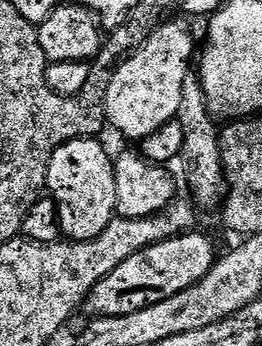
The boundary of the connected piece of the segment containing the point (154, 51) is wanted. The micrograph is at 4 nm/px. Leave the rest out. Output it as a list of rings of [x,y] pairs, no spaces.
[[[166,21],[156,27],[147,37],[147,41],[138,51],[133,52],[124,63],[118,67],[115,77],[111,77],[111,85],[107,89],[105,98],[105,118],[110,128],[114,127],[121,135],[129,139],[140,141],[146,139],[155,129],[174,122],[177,118],[179,100],[183,93],[183,81],[191,74],[189,62],[194,62],[193,35],[185,23],[173,23]]]

